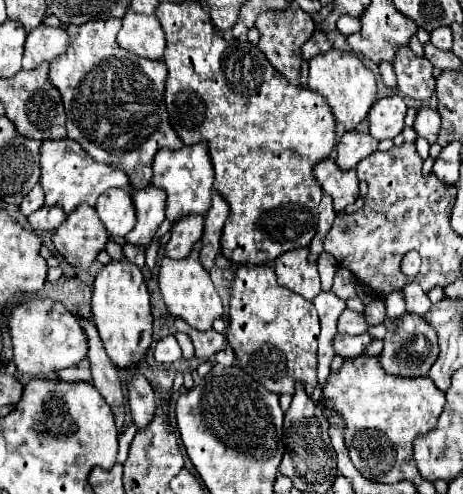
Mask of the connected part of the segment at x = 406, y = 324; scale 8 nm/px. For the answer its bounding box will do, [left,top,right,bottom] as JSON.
[379,313,439,377]

